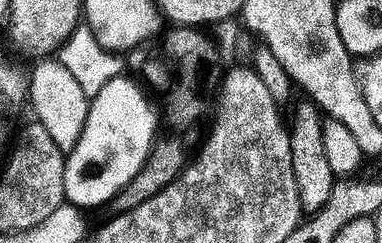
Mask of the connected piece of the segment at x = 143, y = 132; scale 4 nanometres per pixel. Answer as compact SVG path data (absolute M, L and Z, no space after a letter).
M127 75L114 78L114 82L106 86L106 90L91 97L89 120L85 124L85 129L82 130L82 136L77 145L74 146L72 152L67 153L64 198L67 203L78 209L89 210L88 208L96 208L99 204L111 205L113 198L122 194L122 190L126 190L126 186L130 186L130 182L138 178L142 166L146 166L158 139L158 133L162 128L161 113L159 116L155 106L148 101L147 94L134 81L128 79Z

